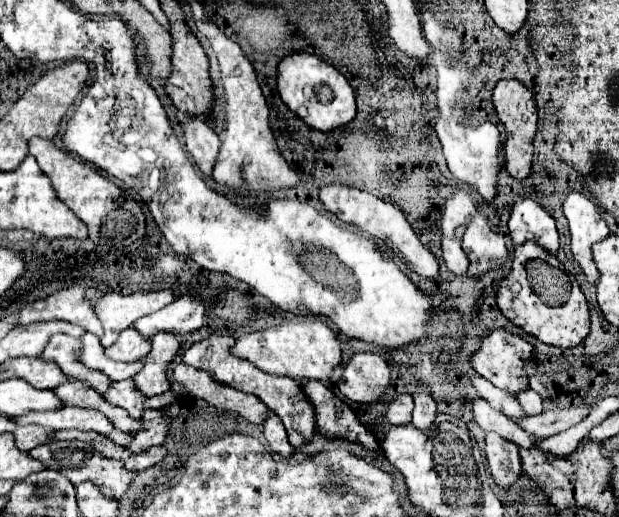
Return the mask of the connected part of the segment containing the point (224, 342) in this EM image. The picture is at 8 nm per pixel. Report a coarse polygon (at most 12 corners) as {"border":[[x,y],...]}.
{"border":[[232,335],[184,351],[186,365],[254,393],[298,449],[316,435],[314,407],[298,381],[268,375],[230,353]]}

